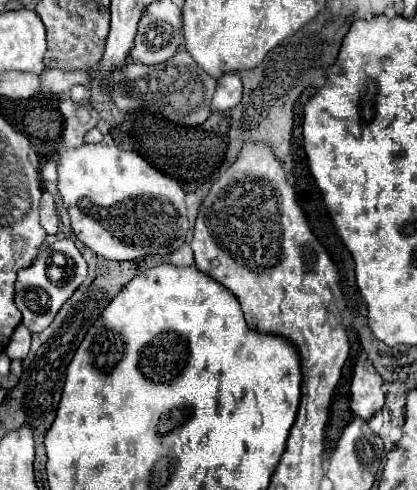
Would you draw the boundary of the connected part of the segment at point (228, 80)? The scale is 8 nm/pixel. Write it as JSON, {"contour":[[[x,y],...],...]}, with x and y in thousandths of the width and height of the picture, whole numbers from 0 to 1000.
{"contour":[[[544,149],[525,161],[525,178],[511,194],[511,218],[520,218],[525,227],[559,222],[578,210],[578,198],[583,198],[578,157],[568,149]]]}

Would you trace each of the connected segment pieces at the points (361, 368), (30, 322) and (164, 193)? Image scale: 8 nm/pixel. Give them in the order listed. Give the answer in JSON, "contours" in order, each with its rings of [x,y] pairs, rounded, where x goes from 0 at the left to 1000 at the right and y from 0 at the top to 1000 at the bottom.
{"contours":[[[[861,733],[842,773],[842,839],[871,855],[885,855],[914,839],[923,818],[914,786],[914,765],[890,745],[890,737]]],[[[141,488],[127,500],[118,500],[79,533],[74,545],[46,553],[36,573],[36,598],[41,598],[36,618],[41,618],[41,631],[55,639],[55,663],[74,680],[98,680],[108,667],[118,667],[137,635],[204,573],[204,565],[209,565],[209,537],[189,516],[189,508],[180,504],[175,488]]],[[[194,296],[180,304],[151,304],[141,312],[137,357],[137,394],[170,443],[180,484],[228,520],[276,533],[324,533],[357,520],[400,520],[439,500],[453,467],[439,410],[444,394],[420,365],[367,345],[329,312],[261,296]]]]}

